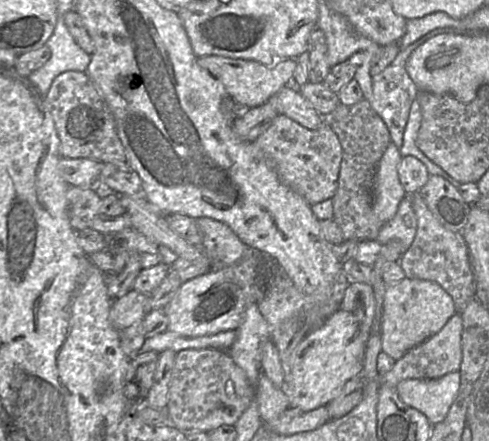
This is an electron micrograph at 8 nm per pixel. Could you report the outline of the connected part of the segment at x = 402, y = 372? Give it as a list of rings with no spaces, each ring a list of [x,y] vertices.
[[[455,312],[437,333],[408,350],[387,373],[379,375],[380,384],[395,388],[405,379],[434,379],[459,371],[462,360],[461,333],[462,318],[460,313]]]

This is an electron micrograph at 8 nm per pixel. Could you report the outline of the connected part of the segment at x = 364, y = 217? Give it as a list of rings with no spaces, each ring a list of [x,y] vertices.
[[[366,99],[353,104],[340,103],[325,119],[338,137],[342,160],[335,194],[331,198],[332,220],[342,231],[344,241],[374,240],[384,225],[373,209],[374,179],[380,159],[391,142],[389,130]]]

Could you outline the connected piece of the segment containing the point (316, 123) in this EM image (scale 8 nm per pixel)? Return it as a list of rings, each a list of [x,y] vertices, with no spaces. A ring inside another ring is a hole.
[[[293,86],[283,87],[266,102],[273,104],[279,115],[285,115],[305,128],[318,129],[325,122],[324,117]]]

